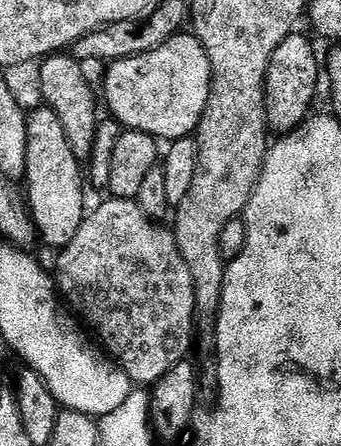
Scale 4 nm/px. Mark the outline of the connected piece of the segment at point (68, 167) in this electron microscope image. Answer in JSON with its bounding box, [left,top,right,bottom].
[27,104,88,252]

